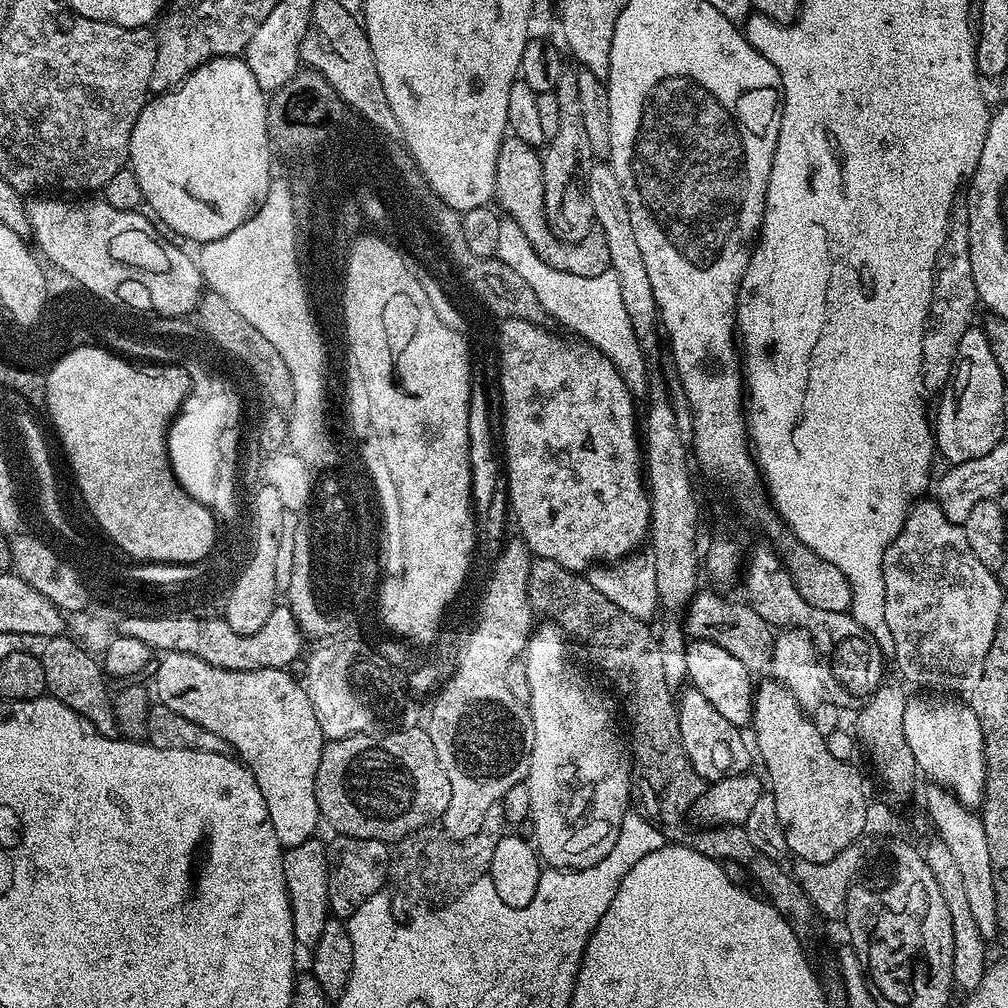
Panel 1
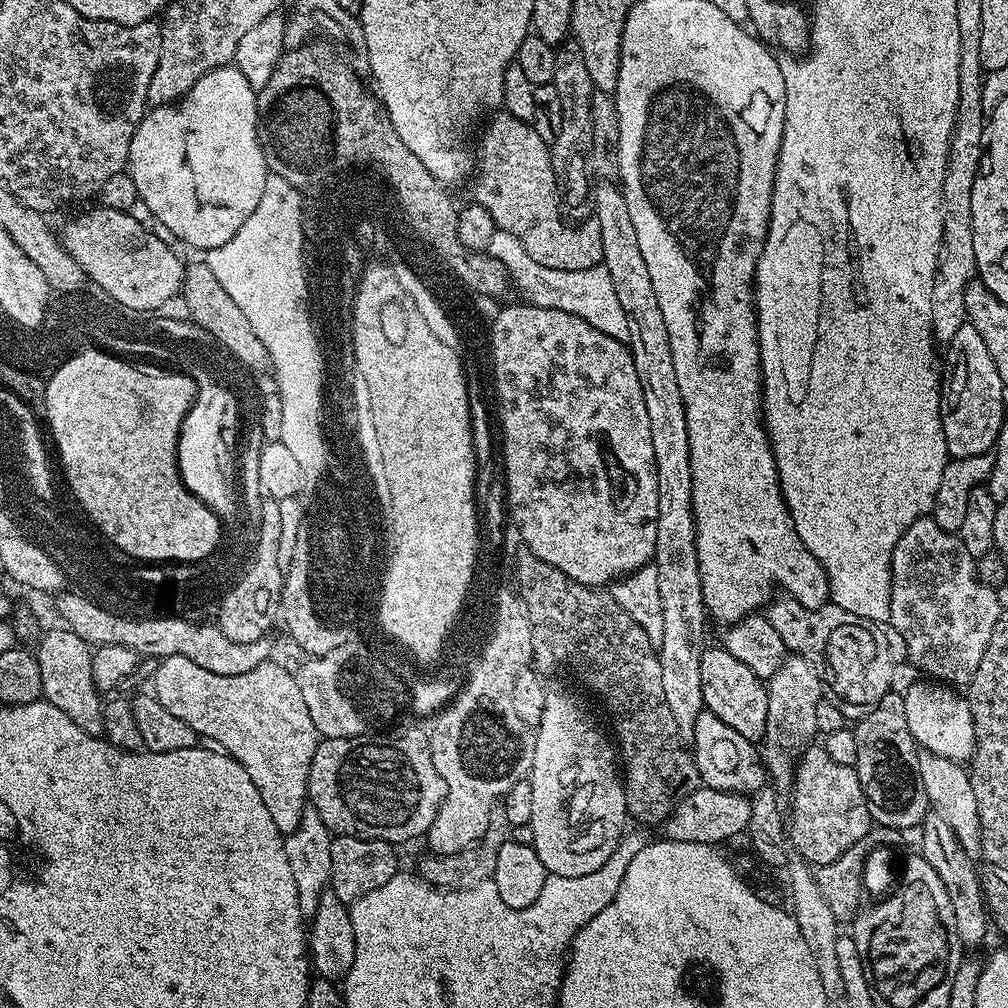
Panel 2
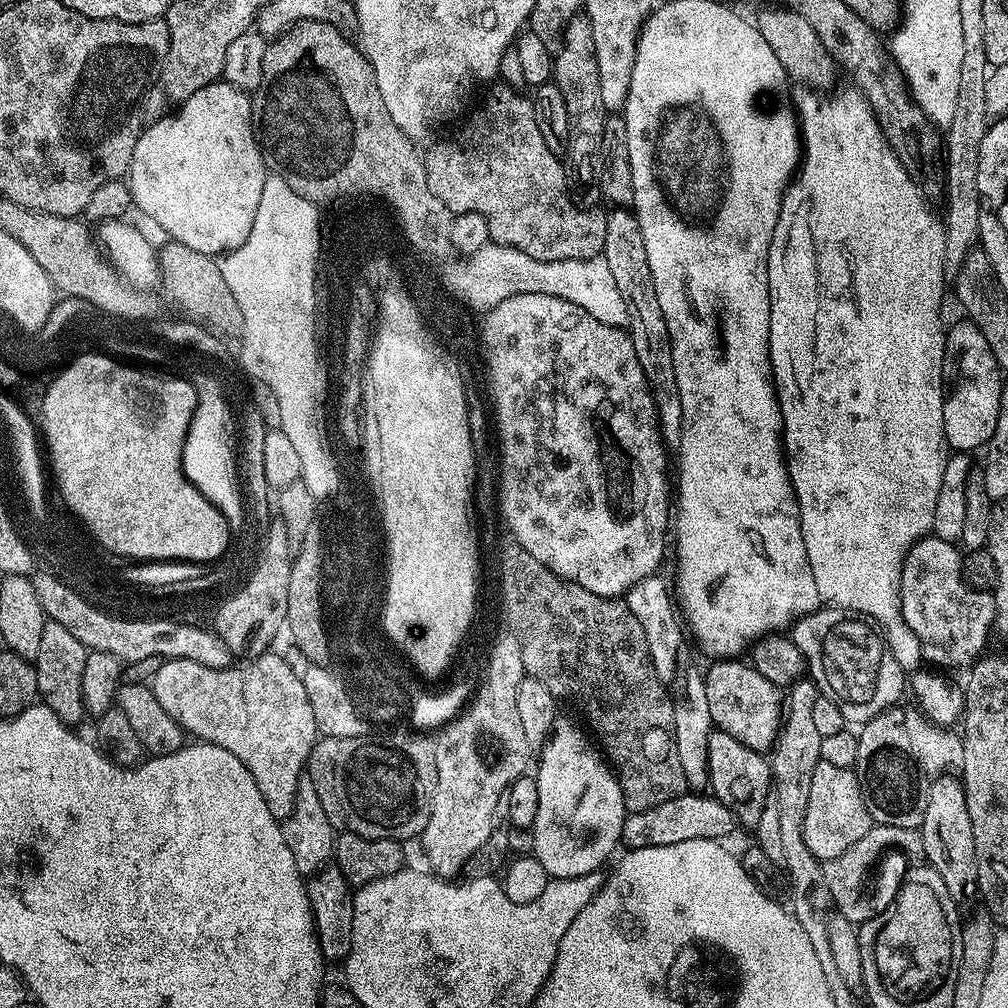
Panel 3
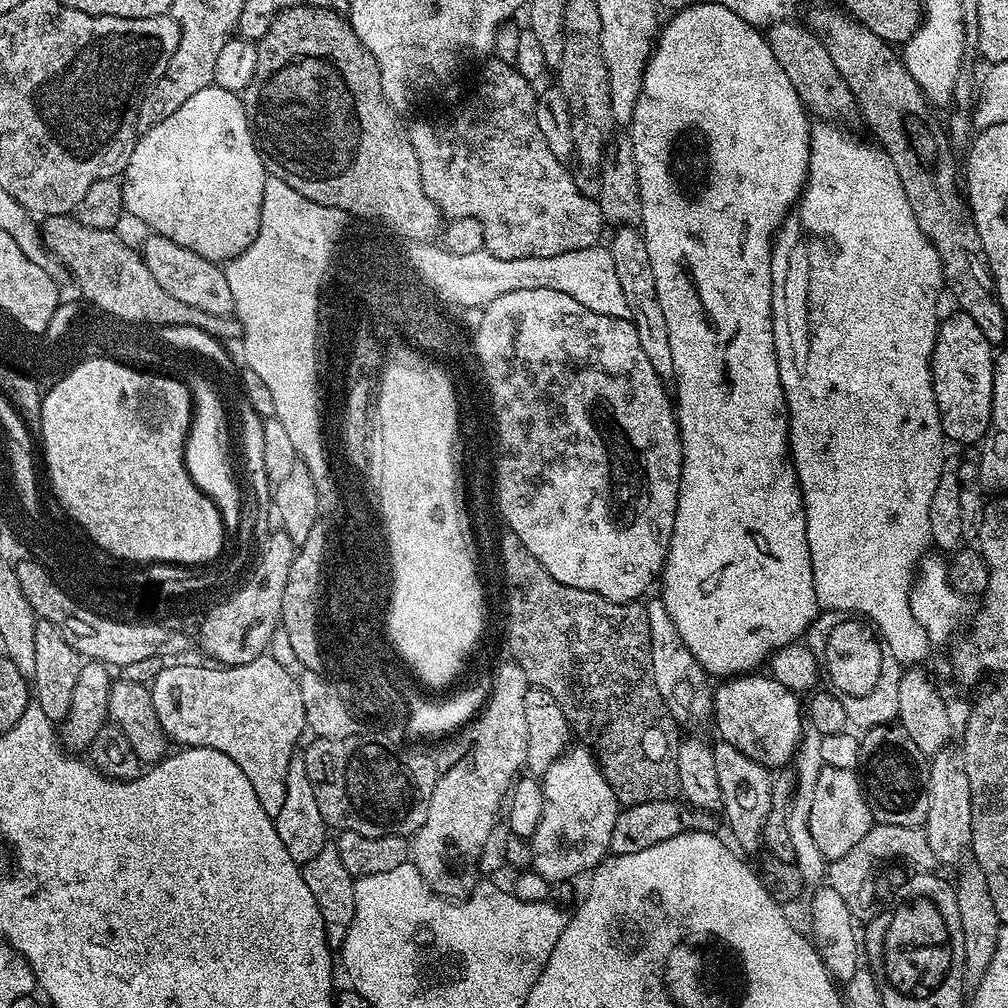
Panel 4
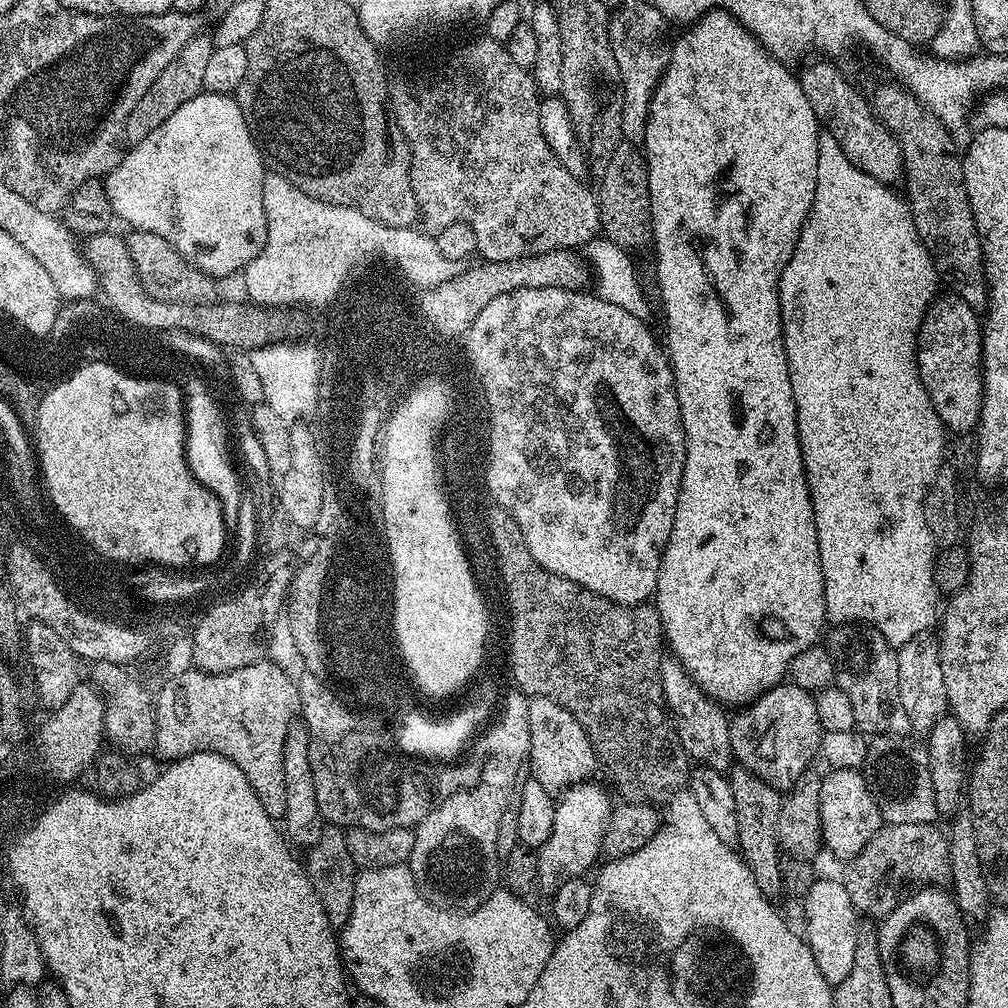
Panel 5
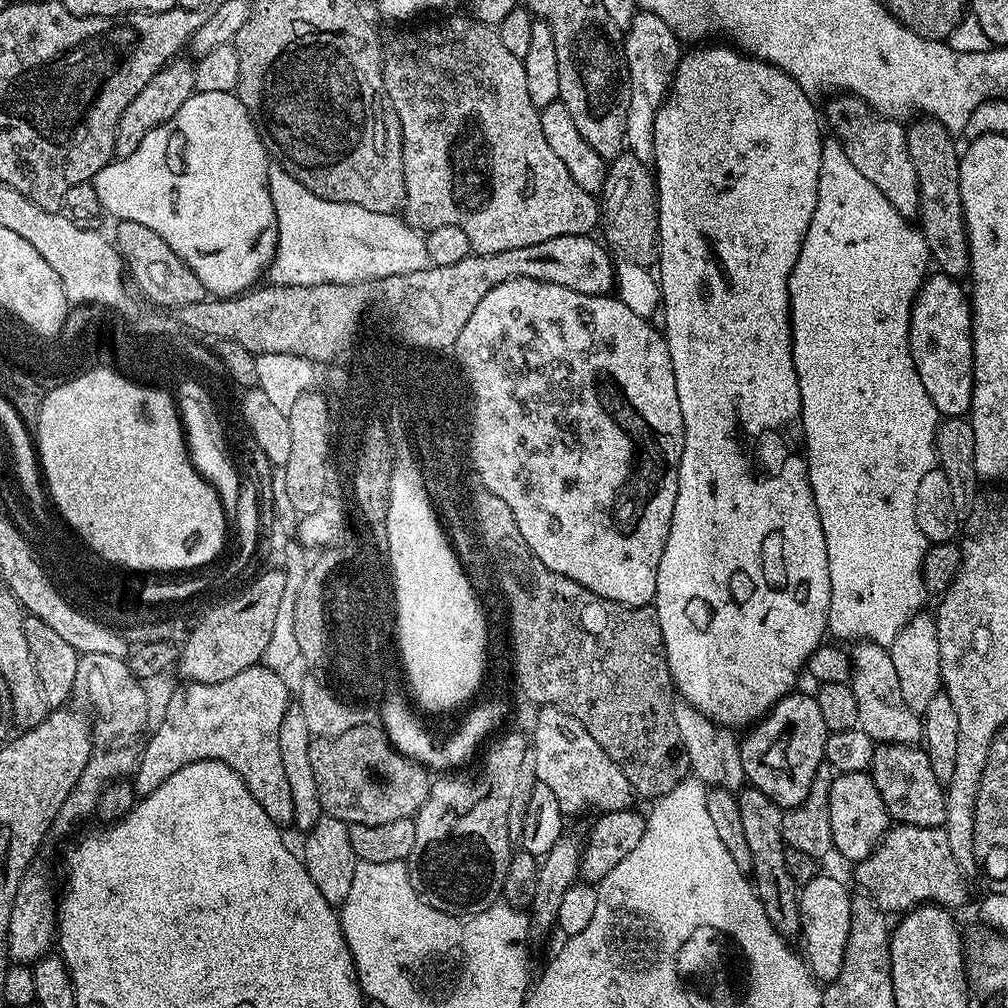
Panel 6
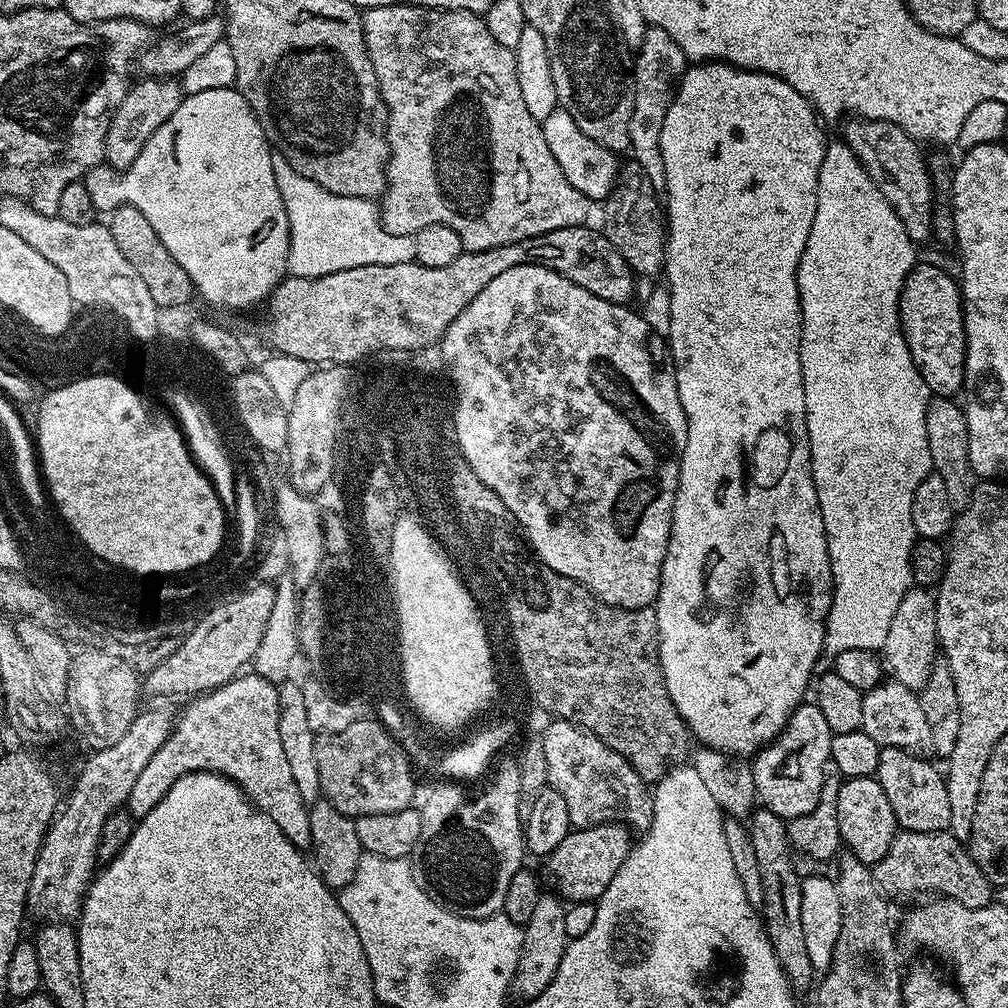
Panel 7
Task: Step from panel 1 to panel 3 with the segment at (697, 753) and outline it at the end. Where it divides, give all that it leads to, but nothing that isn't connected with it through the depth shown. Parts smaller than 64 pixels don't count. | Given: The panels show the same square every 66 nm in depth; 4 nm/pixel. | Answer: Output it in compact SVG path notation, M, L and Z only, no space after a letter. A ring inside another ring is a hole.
M713 730L706 742L706 762L711 795L731 808L733 817L739 823L741 820L748 830L755 829L764 805L769 803L770 793L773 791L769 757L763 752L750 750L750 746L742 746L742 742L738 742L738 738L730 738L730 734Z

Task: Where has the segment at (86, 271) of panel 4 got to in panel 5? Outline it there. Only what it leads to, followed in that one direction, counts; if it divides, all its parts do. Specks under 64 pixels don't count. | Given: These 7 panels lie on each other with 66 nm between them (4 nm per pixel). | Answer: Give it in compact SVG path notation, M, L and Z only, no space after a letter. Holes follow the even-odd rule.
M111 231L97 236L87 237L82 251L88 257L88 263L96 271L99 291L104 292L107 302L118 302L127 308L136 308L144 302L148 307L143 309L143 318L150 328L159 332L182 331L209 340L223 350L251 350L267 348L279 325L270 308L240 300L224 300L218 298L212 304L187 304L186 302L162 302L154 298L142 286L138 278L138 270L134 268L134 258L130 258L125 237L112 236ZM88 244L88 245L87 245ZM244 303L244 304L243 304Z

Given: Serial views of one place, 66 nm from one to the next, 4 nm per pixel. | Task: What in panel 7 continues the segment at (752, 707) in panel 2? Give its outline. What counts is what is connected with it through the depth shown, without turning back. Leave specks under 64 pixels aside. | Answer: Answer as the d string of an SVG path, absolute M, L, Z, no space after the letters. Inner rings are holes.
M802 702L795 708L779 736L751 757L757 801L785 822L810 814L822 794L824 767L832 759L833 735L816 703Z

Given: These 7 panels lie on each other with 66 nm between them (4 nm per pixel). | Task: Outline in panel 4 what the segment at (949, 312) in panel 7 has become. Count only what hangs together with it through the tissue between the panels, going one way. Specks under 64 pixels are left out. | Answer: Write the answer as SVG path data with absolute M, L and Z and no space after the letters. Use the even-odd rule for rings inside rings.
M953 311L953 316L945 315L936 332L936 345L932 351L932 385L934 386L934 402L938 402L938 414L942 422L945 441L956 444L976 444L988 435L988 427L992 421L992 395L994 394L994 345L988 341L986 334L978 330L974 318L965 312Z

